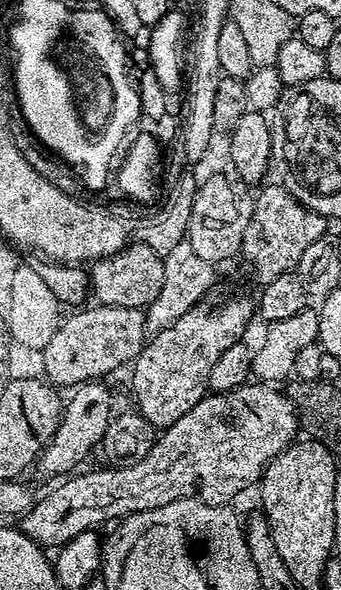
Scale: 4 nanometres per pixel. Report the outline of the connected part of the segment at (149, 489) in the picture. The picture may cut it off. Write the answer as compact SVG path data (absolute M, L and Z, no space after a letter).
M245 384L234 390L228 390L224 393L209 393L201 402L194 404L194 408L190 408L190 412L186 412L186 416L174 420L174 424L163 427L162 433L155 439L153 446L150 448L146 456L133 463L132 465L117 465L115 468L106 468L108 470L88 470L85 474L81 472L73 473L71 476L65 477L61 486L56 486L49 492L45 498L39 497L35 505L30 507L28 511L20 515L18 519L18 529L23 534L30 536L30 540L34 540L40 546L45 548L59 548L66 545L70 540L74 540L74 536L78 536L87 530L96 530L100 528L103 522L119 520L128 517L129 514L137 514L143 510L153 510L154 508L162 508L171 502L177 502L183 498L199 498L201 502L210 504L211 506L226 506L235 503L235 498L239 496L243 490L248 490L257 485L260 479L264 477L264 469L268 467L287 446L291 446L298 434L298 419L296 416L296 406L293 404L291 397L287 393L284 394L272 384Z

